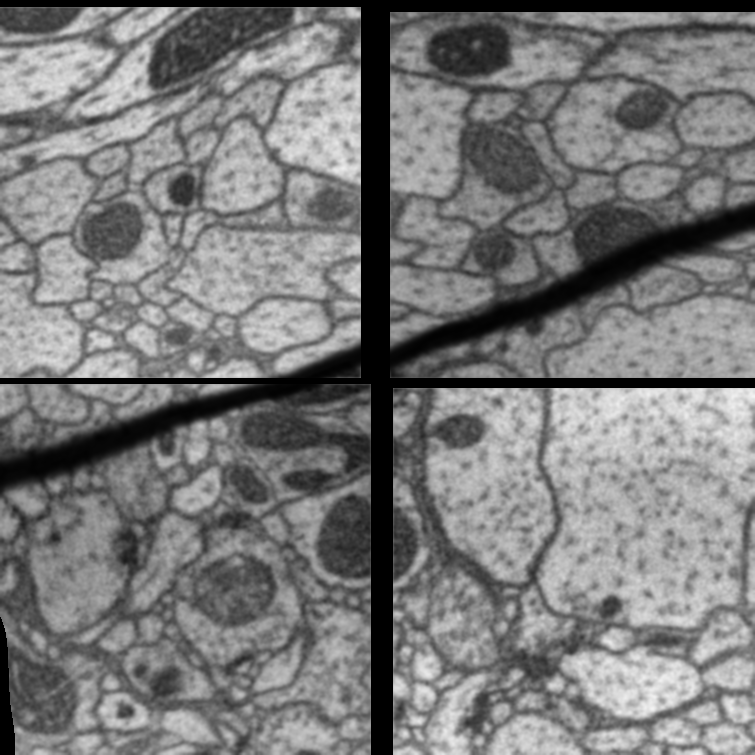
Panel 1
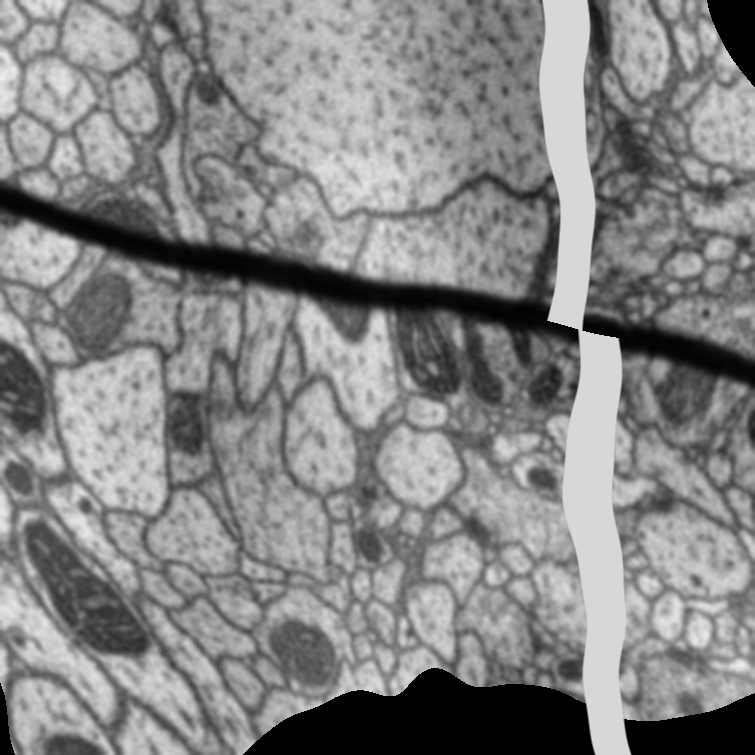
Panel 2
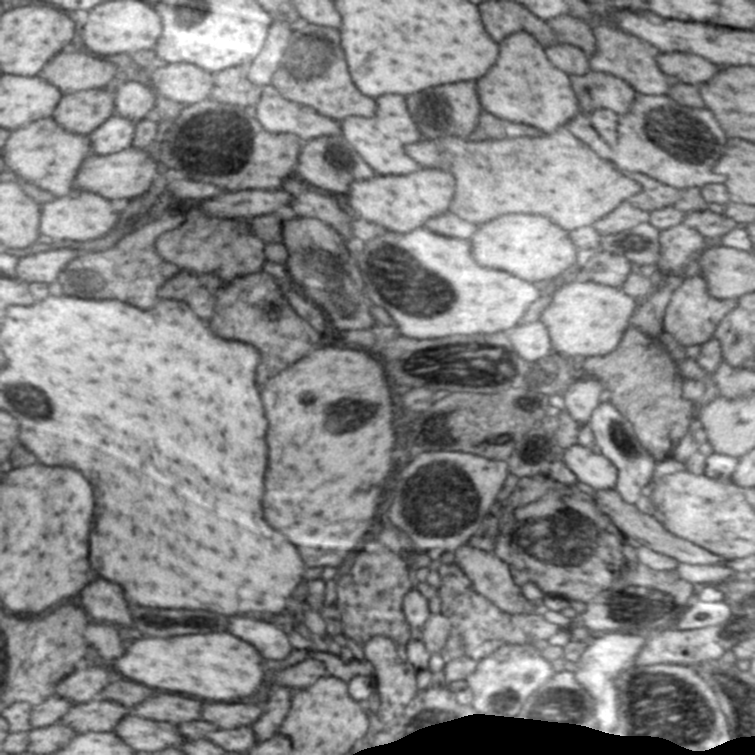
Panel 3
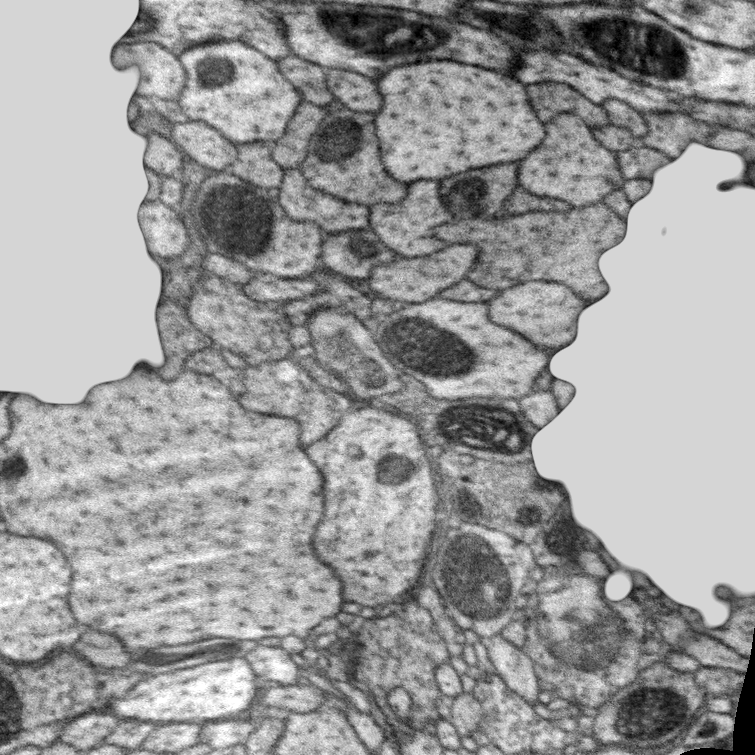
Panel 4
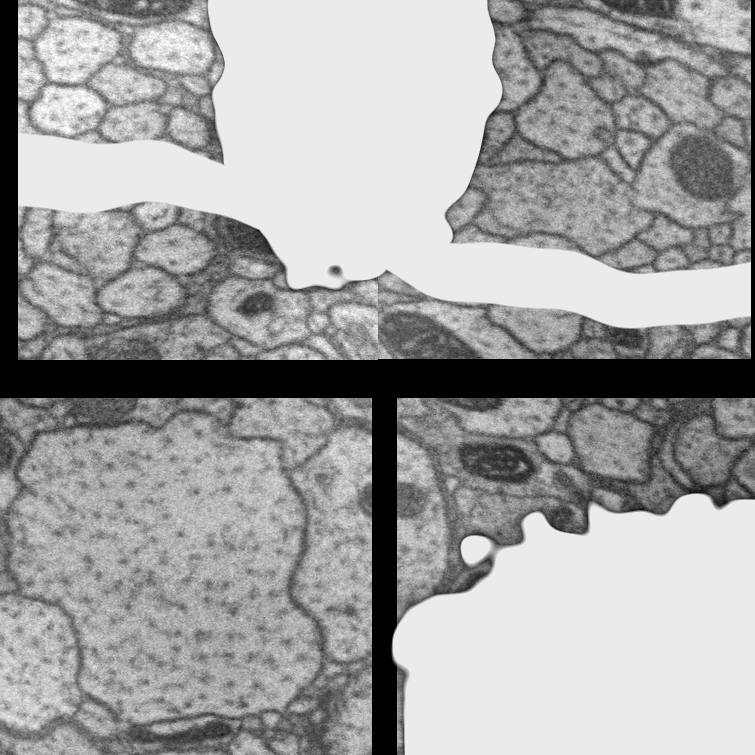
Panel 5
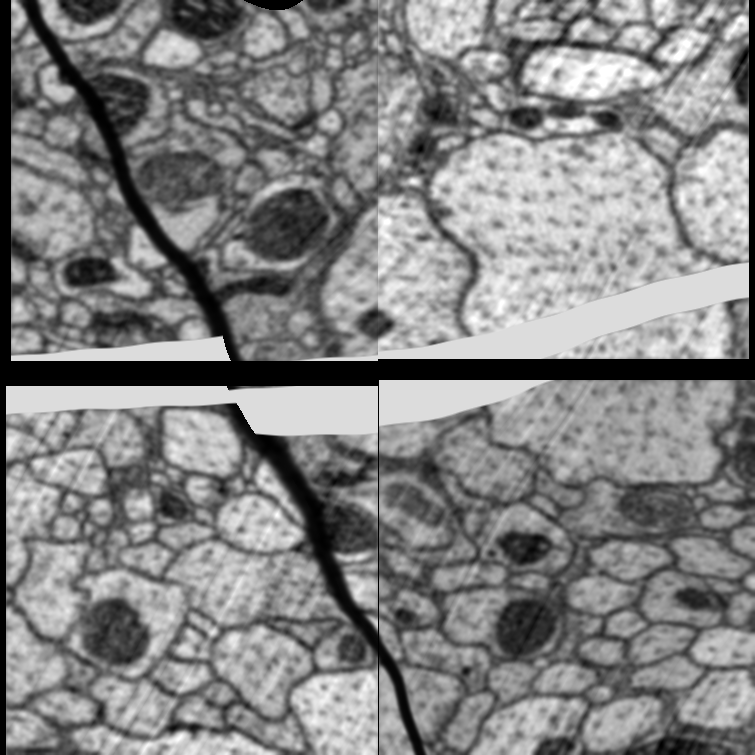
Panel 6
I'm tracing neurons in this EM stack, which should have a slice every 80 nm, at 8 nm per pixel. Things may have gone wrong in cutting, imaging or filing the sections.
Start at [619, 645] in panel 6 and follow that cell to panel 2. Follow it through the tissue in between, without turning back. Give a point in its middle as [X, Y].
[37, 183]

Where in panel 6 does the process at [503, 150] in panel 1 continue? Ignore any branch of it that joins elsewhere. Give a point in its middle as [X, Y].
[430, 696]

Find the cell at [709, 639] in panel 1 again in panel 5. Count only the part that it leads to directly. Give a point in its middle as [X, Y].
[93, 717]

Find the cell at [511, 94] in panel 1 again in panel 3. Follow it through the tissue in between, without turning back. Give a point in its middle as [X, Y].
[315, 8]

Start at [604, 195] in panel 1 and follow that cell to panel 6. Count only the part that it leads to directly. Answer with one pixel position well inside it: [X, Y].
[512, 680]

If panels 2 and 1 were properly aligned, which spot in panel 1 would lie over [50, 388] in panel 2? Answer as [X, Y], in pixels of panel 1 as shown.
[441, 83]

